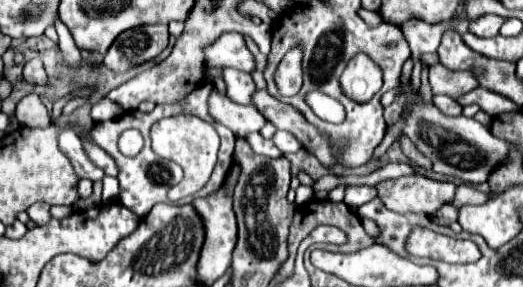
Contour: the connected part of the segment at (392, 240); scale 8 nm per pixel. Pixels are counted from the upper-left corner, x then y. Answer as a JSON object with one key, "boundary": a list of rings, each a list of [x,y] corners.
{"boundary":[[[378,197],[360,206],[357,210],[357,215],[360,218],[372,218],[382,230],[382,234],[376,238],[376,242],[384,244],[384,246],[390,246],[400,256],[406,256],[406,242],[408,242],[410,232],[416,226],[428,228],[428,230],[434,230],[434,232],[440,232],[440,234],[446,234],[446,236],[454,236],[454,232],[450,228],[442,228],[442,226],[432,224],[426,214],[396,214],[396,212],[388,212],[386,206],[380,202]]]}

